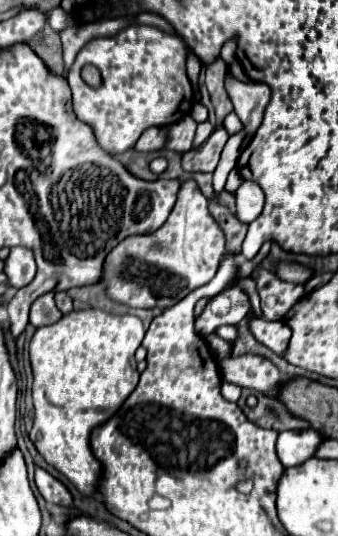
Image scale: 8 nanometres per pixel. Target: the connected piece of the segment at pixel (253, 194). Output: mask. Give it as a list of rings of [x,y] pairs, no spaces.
[[[242,181],[242,185],[236,189],[236,215],[240,221],[250,223],[254,221],[264,207],[264,193],[260,185],[254,181]]]

